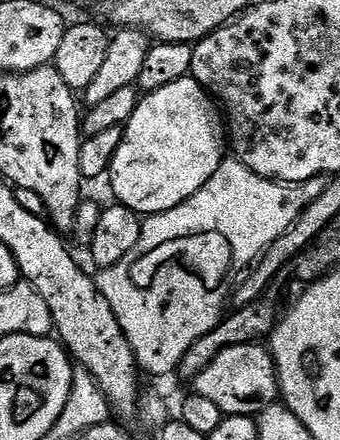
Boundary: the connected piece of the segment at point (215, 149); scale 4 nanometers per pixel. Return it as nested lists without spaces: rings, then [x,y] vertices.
[[[192,76],[181,78],[176,80],[176,84],[168,84],[156,92],[146,94],[124,127],[124,140],[108,171],[110,186],[118,197],[115,199],[143,216],[168,212],[184,204],[184,200],[188,200],[197,190],[204,188],[204,184],[208,184],[218,165],[224,161],[224,138],[223,135],[222,138],[218,135],[221,130],[223,133],[224,126],[220,121],[215,99]]]

